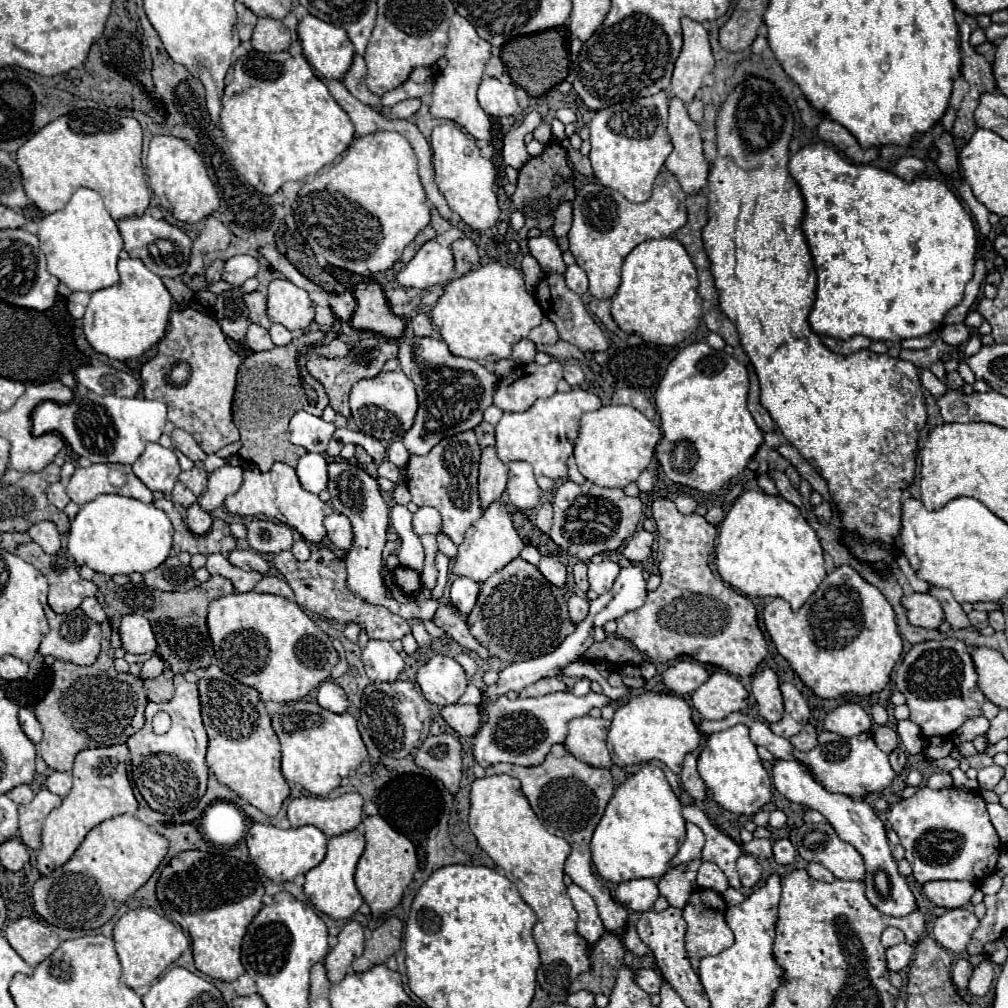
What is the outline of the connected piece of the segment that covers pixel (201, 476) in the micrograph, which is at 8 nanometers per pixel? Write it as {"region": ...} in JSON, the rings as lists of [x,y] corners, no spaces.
{"region":[[[195,466],[193,470],[189,470],[189,472],[181,472],[179,474],[179,480],[199,498],[201,494],[205,494],[205,490],[207,490],[207,472],[203,470],[203,468],[199,468],[199,466]]]}

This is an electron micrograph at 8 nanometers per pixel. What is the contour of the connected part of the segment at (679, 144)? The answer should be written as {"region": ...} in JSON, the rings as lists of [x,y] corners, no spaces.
{"region":[[[671,98],[671,102],[669,102],[669,122],[667,122],[667,130],[669,130],[669,136],[673,140],[673,152],[669,154],[669,158],[665,162],[665,168],[671,174],[675,174],[675,178],[679,180],[679,184],[681,184],[681,188],[683,188],[685,194],[699,194],[703,190],[703,186],[707,184],[709,164],[707,164],[705,156],[703,156],[699,128],[689,118],[687,106],[679,98]]]}

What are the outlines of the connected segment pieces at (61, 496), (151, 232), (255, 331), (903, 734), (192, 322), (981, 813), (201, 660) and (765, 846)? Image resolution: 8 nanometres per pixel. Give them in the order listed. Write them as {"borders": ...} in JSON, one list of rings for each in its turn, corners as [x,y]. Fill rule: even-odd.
{"borders":[[[[55,482],[53,486],[49,486],[47,496],[49,496],[49,502],[57,508],[65,508],[69,504],[69,496],[65,494],[65,486],[61,482]]],[[[149,214],[121,218],[121,220],[117,222],[117,226],[119,226],[119,232],[121,232],[123,240],[125,240],[125,250],[129,252],[129,256],[131,256],[131,258],[139,258],[139,260],[143,260],[145,266],[147,266],[151,272],[155,272],[155,274],[161,276],[161,278],[163,278],[163,276],[177,278],[177,276],[181,276],[181,274],[185,272],[185,268],[187,268],[187,264],[189,264],[189,254],[191,254],[191,238],[189,238],[183,230],[179,230],[177,226],[173,226],[173,224],[165,222],[165,220],[155,220],[155,218],[149,216]],[[159,238],[173,242],[175,248],[179,250],[179,254],[171,254],[171,256],[173,256],[171,262],[165,262],[165,264],[161,264],[161,266],[155,262],[155,258],[153,258],[153,256],[149,254],[149,250],[147,250],[147,246],[153,244],[153,242],[159,240]],[[173,264],[185,264],[185,266],[173,266]]],[[[251,324],[249,330],[247,330],[247,344],[251,346],[251,350],[259,352],[259,350],[271,350],[275,344],[271,342],[271,336],[265,328],[257,326],[257,324]]],[[[901,720],[897,724],[897,734],[899,734],[899,738],[905,744],[909,754],[917,754],[917,752],[923,750],[923,746],[921,746],[921,742],[923,742],[921,728],[917,724],[913,724],[911,720]]],[[[193,308],[171,312],[169,330],[157,344],[157,356],[141,368],[141,382],[145,398],[167,404],[169,428],[187,430],[205,454],[215,454],[219,448],[239,440],[239,430],[231,422],[231,400],[235,392],[235,376],[241,358],[229,348],[219,324]],[[187,362],[191,366],[191,378],[185,386],[173,386],[167,382],[169,366]]],[[[923,786],[911,798],[901,798],[901,802],[891,806],[889,822],[891,828],[897,832],[901,846],[905,848],[905,858],[913,864],[913,876],[919,884],[931,880],[967,880],[977,884],[981,878],[995,874],[995,866],[1001,854],[1001,842],[989,820],[985,800],[975,790],[959,790],[959,788],[931,790]]],[[[95,574],[93,582],[97,586],[97,600],[101,602],[107,618],[111,620],[111,626],[119,626],[119,618],[133,612],[133,614],[143,614],[155,632],[157,638],[157,654],[163,658],[167,670],[153,680],[145,680],[143,690],[145,696],[151,702],[167,702],[171,698],[171,688],[173,688],[173,676],[177,672],[189,672],[189,670],[203,670],[211,664],[213,660],[213,642],[209,638],[207,630],[207,608],[211,600],[225,596],[233,592],[233,584],[223,578],[223,576],[211,576],[207,582],[201,586],[195,586],[193,590],[187,592],[161,592],[155,588],[149,588],[145,584],[125,584],[119,586],[115,584],[109,576],[105,574]]],[[[753,838],[749,844],[743,846],[743,850],[747,854],[753,854],[757,858],[769,858],[773,852],[771,852],[771,842],[767,838]]]]}

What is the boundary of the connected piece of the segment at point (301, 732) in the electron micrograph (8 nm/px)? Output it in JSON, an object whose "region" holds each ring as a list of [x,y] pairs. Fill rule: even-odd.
{"region":[[[299,700],[285,702],[271,720],[281,742],[283,776],[287,782],[301,784],[315,796],[327,796],[341,784],[349,770],[355,770],[367,758],[367,748],[359,736],[357,720],[347,712],[335,714],[321,708],[317,702]]]}

